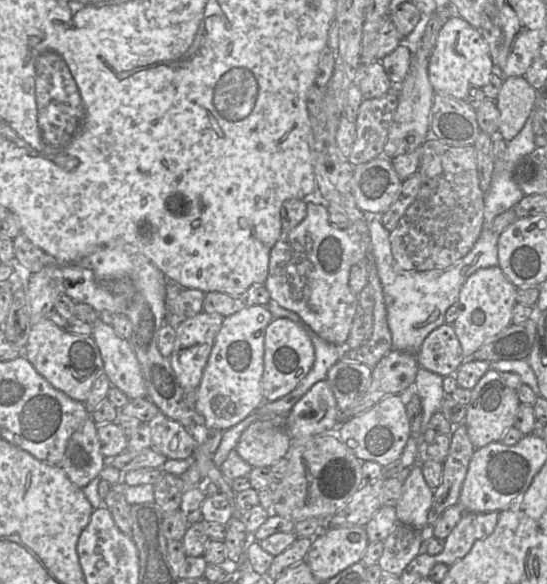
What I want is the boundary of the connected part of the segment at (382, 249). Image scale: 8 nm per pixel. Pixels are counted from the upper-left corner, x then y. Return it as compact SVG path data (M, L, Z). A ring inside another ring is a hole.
M371 215L371 219L369 219L369 230L373 254L384 291L387 321L392 335L392 349L407 352L415 355L417 358L417 354L426 337L434 329L445 323L445 313L449 307L457 303L461 287L467 279L479 269L498 266L497 243L500 235L493 233L489 229L483 229L482 226L478 240L473 248L463 258L449 267L430 271L404 271L398 267L394 260L390 245L390 232L382 225L379 219L380 216Z

